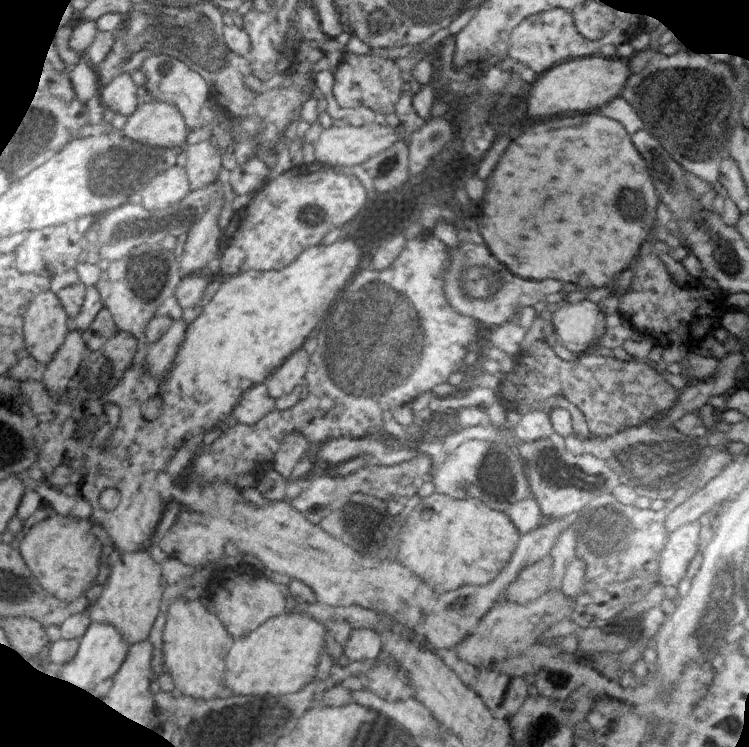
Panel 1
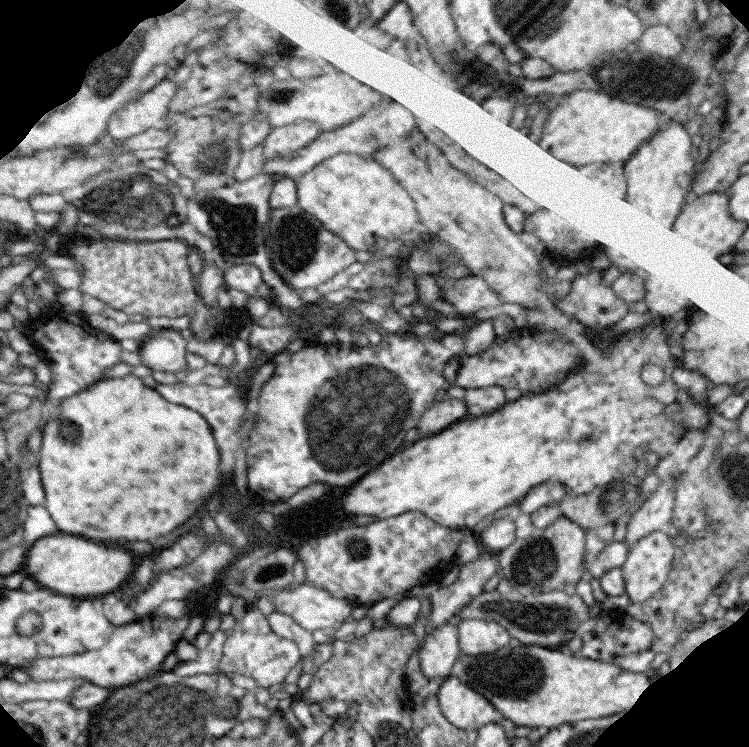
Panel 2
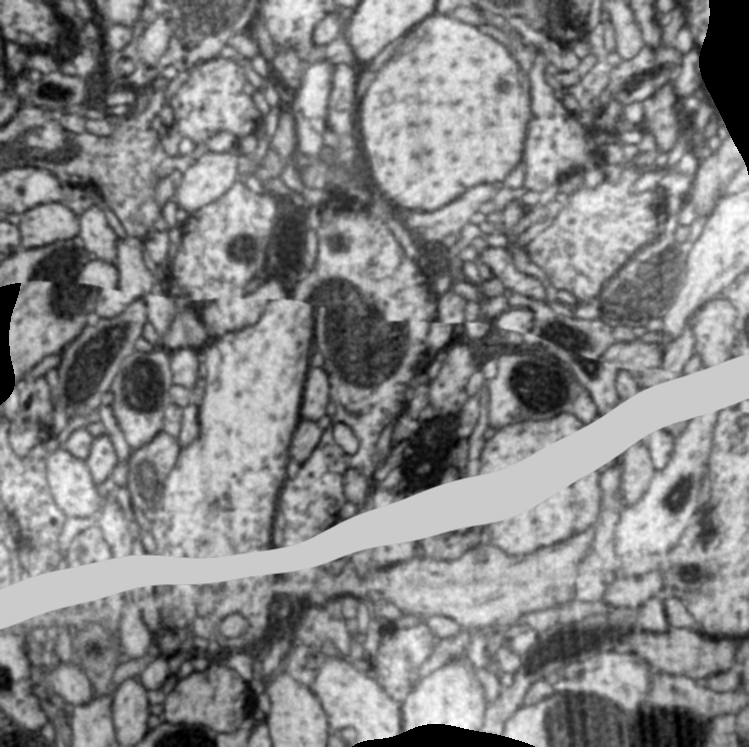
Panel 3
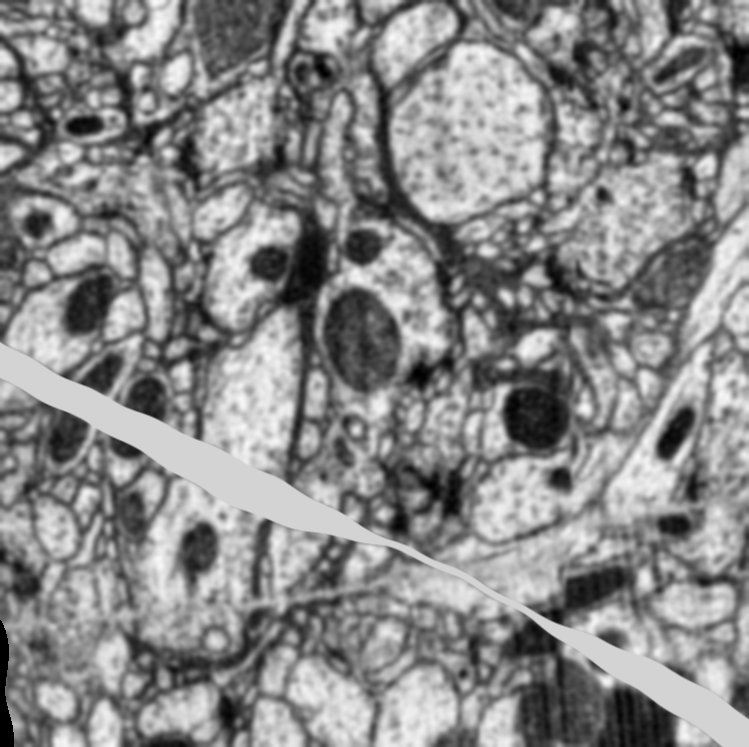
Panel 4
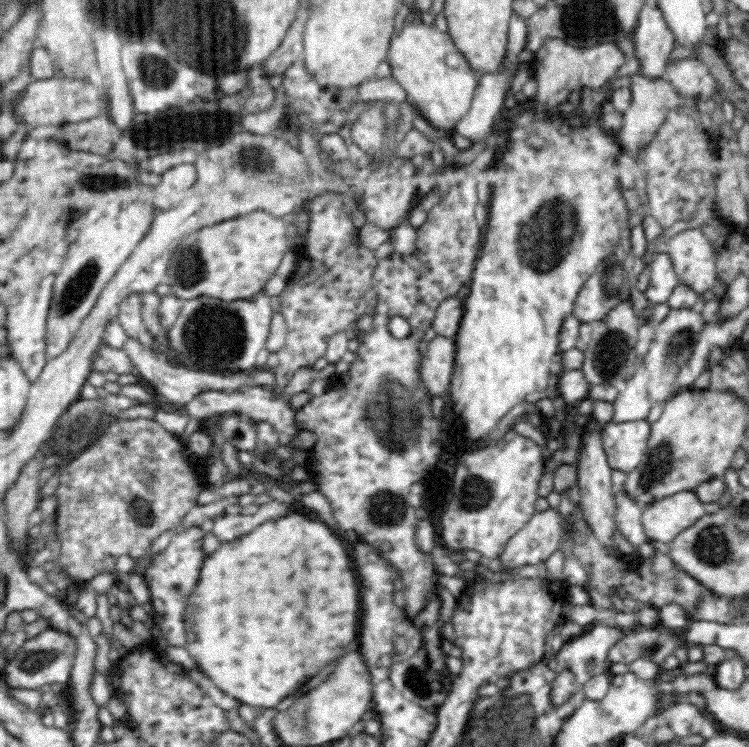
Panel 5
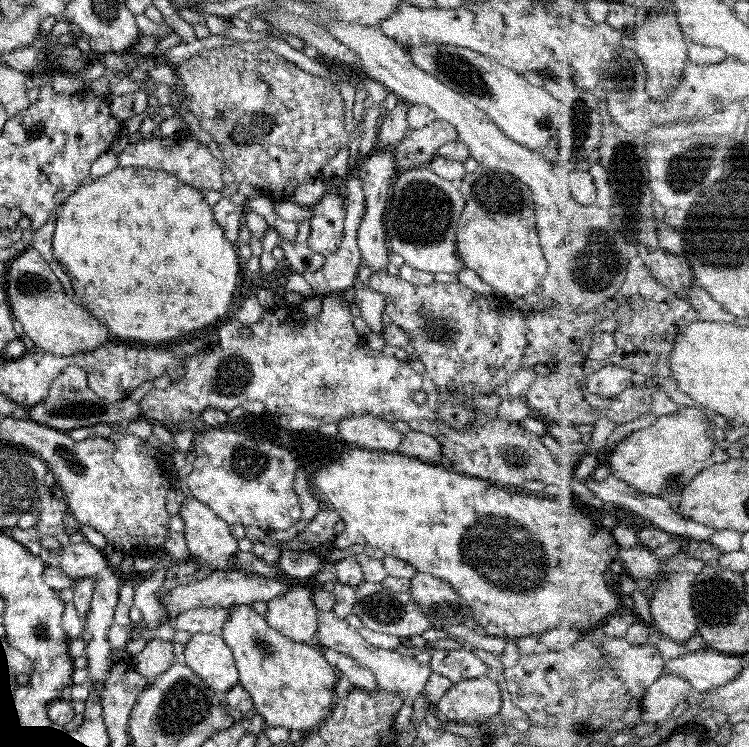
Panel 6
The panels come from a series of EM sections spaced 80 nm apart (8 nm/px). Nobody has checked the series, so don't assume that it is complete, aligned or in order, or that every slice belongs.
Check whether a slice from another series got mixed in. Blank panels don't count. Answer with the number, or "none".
none

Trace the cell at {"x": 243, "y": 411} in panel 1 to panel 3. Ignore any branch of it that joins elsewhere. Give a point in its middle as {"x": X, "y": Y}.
{"x": 308, "y": 434}

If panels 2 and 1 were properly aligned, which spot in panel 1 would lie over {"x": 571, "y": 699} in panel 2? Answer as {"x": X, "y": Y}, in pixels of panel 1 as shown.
{"x": 63, "y": 176}

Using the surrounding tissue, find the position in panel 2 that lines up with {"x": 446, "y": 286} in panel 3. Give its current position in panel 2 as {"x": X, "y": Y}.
{"x": 257, "y": 359}

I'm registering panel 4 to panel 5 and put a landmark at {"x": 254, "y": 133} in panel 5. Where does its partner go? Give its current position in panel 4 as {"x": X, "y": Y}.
{"x": 504, "y": 626}

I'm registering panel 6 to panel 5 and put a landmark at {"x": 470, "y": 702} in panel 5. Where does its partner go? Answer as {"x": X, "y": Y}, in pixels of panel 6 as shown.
{"x": 41, "y": 451}

